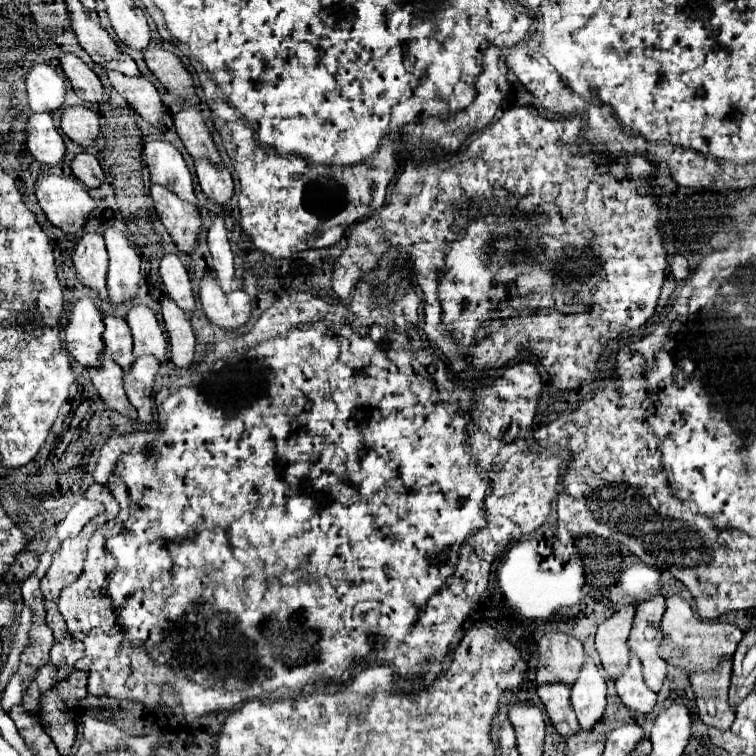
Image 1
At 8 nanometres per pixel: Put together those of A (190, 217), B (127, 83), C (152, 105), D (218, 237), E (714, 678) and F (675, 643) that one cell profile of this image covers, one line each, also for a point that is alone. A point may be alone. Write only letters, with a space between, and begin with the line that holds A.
A
B C
D
E
F

